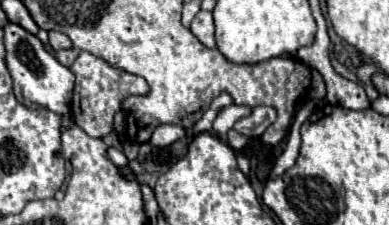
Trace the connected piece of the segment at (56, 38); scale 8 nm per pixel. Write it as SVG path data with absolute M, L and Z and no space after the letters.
M48 32L48 38L50 38L50 46L54 50L60 50L60 48L72 48L72 42L66 34L60 34L60 32Z

